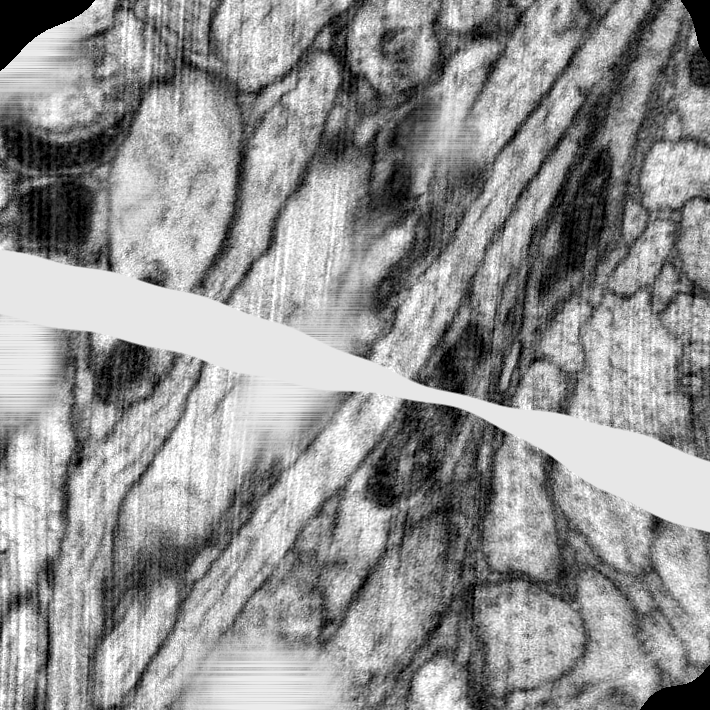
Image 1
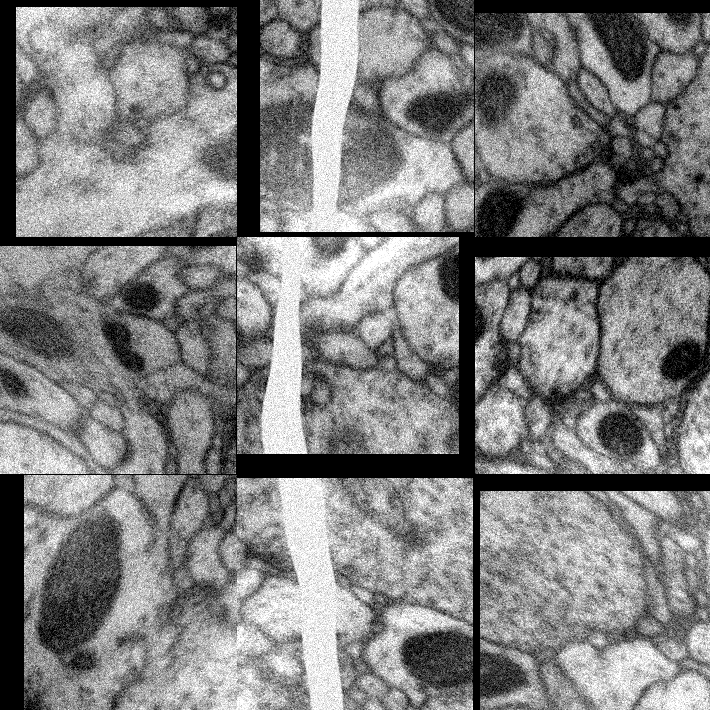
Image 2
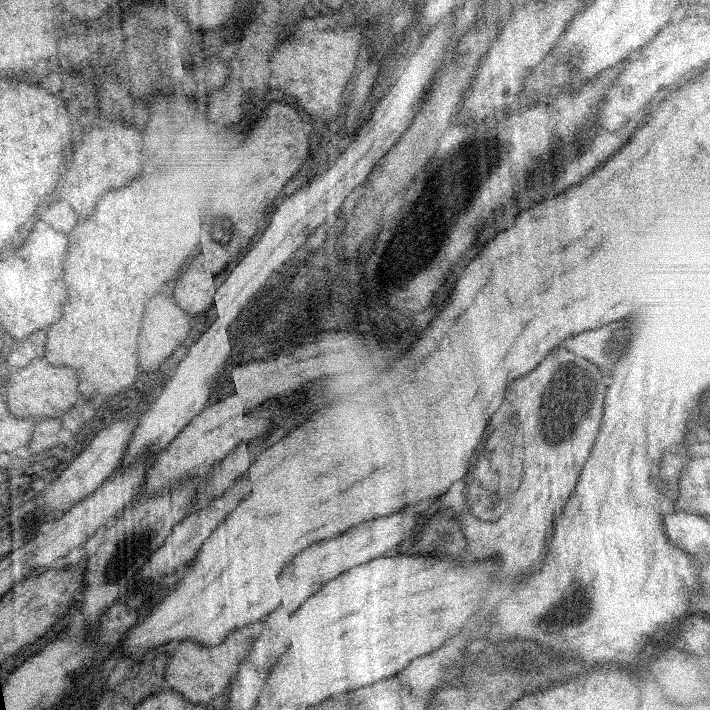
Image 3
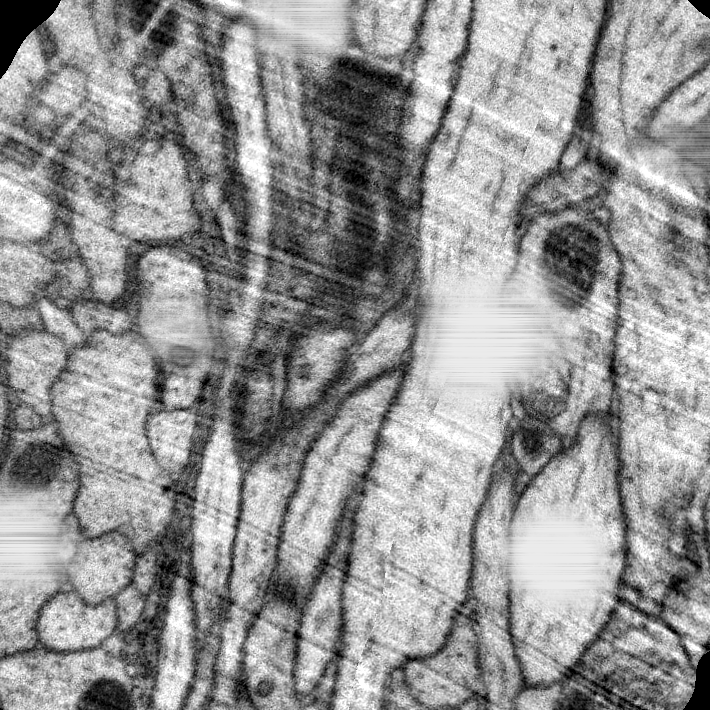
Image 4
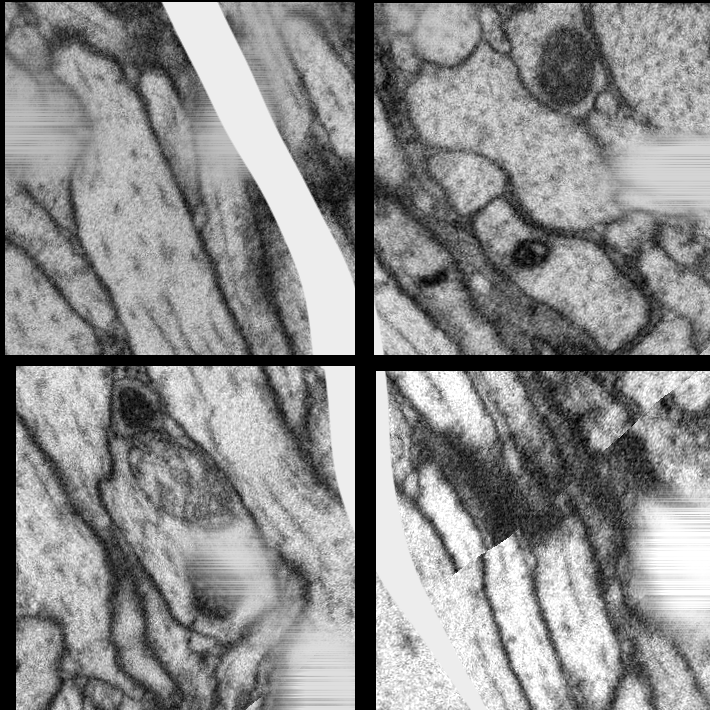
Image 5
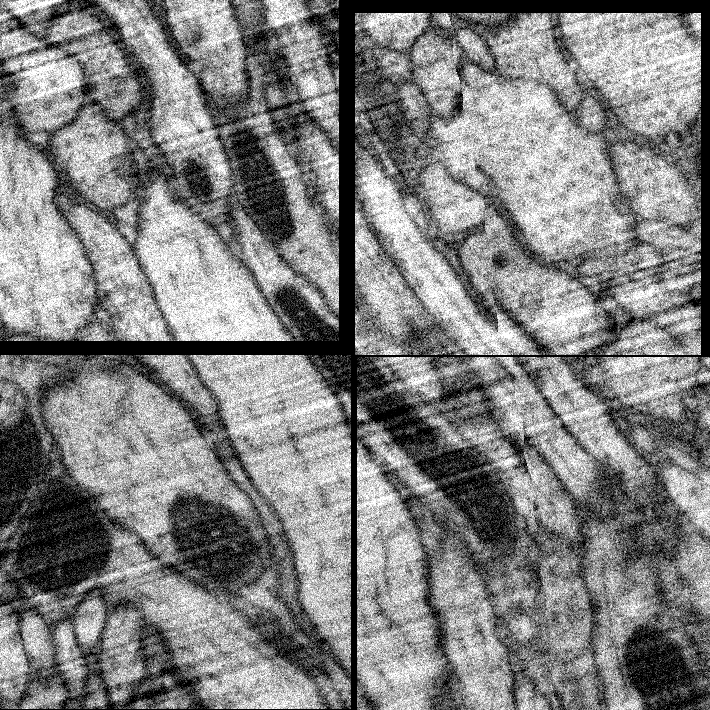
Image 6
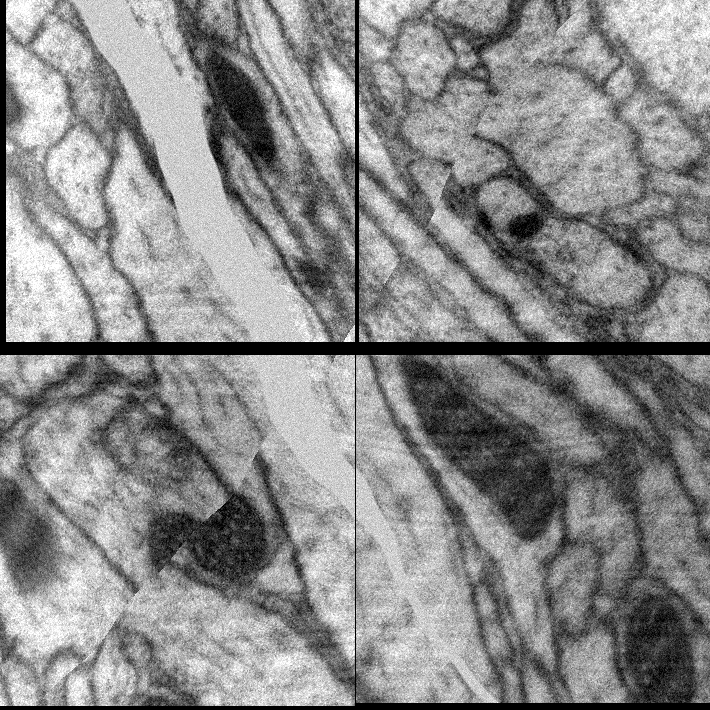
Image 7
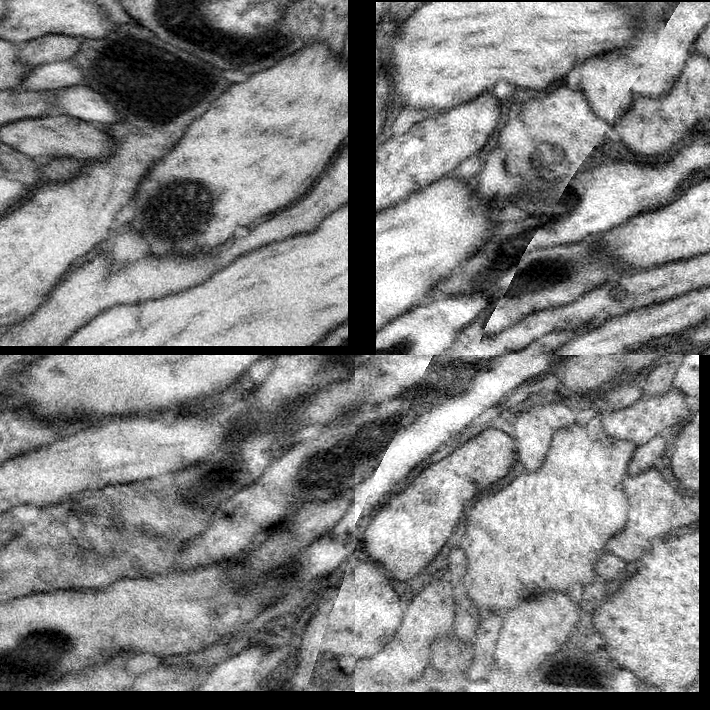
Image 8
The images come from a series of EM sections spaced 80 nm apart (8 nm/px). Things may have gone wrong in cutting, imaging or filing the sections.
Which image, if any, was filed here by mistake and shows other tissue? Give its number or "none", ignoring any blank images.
2

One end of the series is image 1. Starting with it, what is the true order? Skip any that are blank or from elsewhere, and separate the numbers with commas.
1, 8, 6, 7, 3, 4, 5

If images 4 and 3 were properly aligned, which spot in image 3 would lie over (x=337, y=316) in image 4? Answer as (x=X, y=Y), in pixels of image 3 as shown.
(x=359, y=283)

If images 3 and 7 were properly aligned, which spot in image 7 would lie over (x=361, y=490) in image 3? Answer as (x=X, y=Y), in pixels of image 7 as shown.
(x=182, y=327)

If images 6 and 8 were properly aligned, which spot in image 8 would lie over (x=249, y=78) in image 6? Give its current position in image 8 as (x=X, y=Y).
(x=672, y=256)

